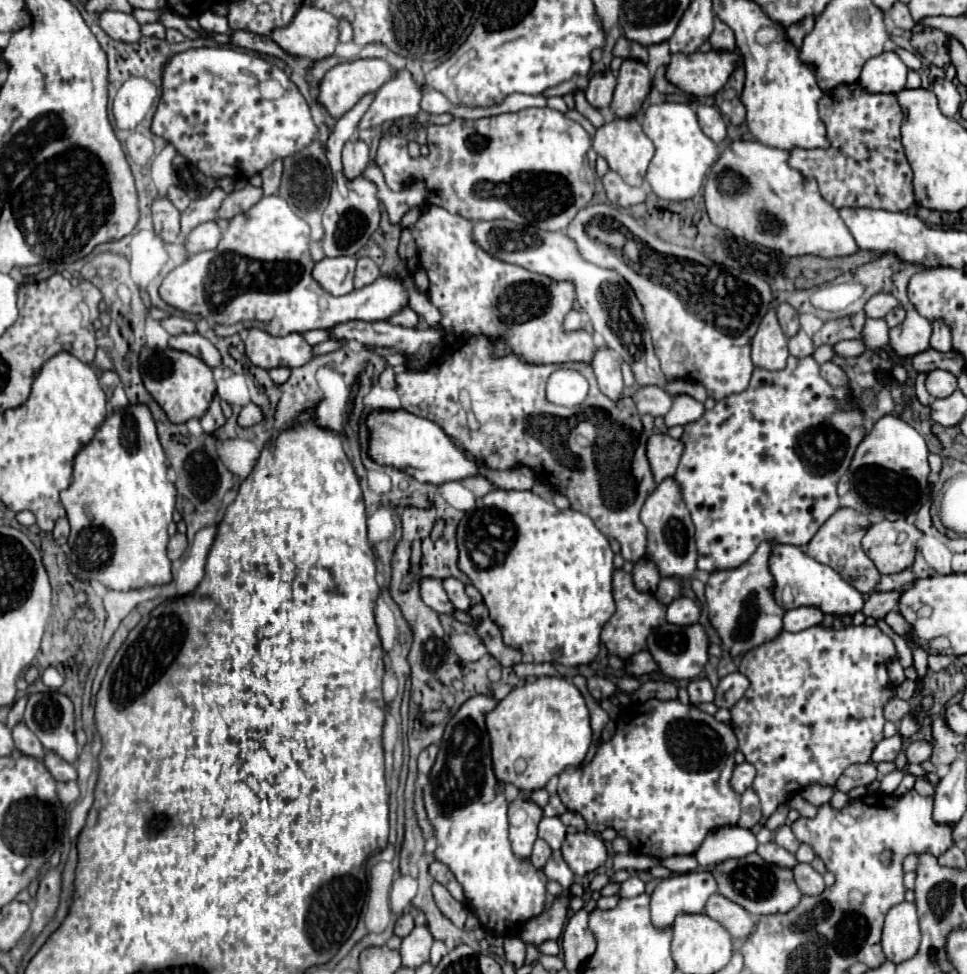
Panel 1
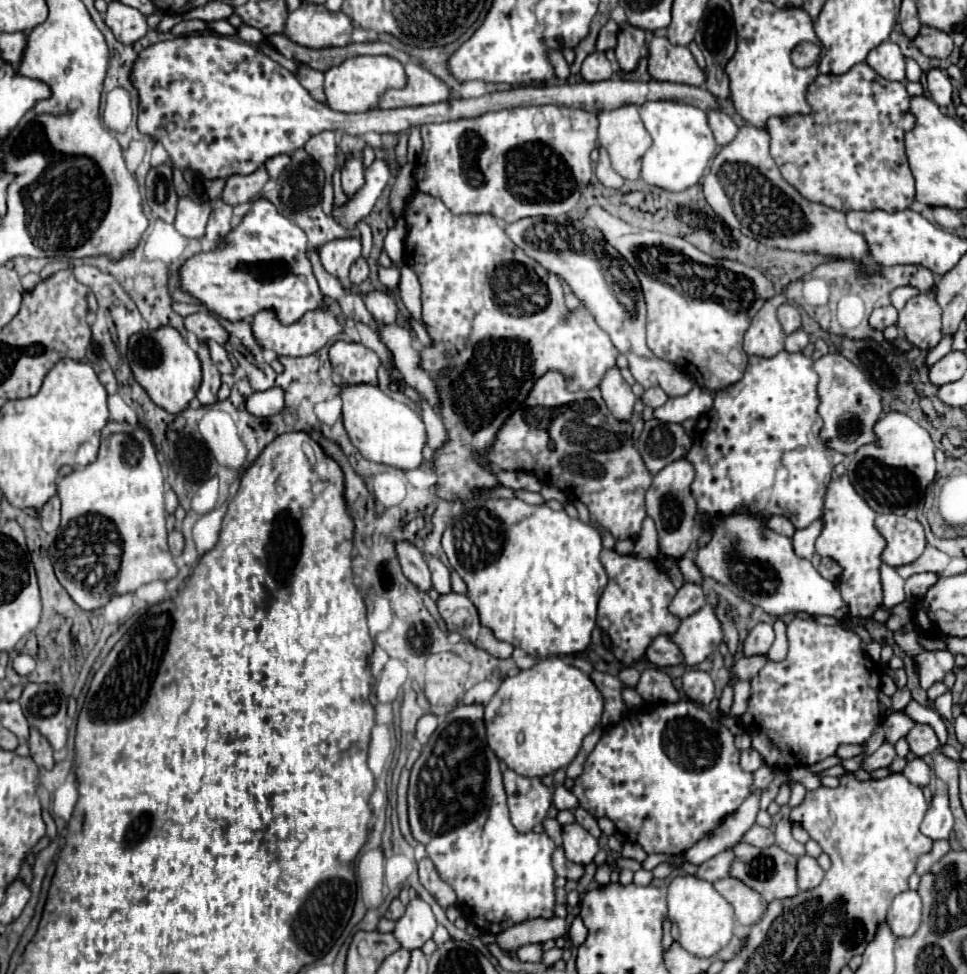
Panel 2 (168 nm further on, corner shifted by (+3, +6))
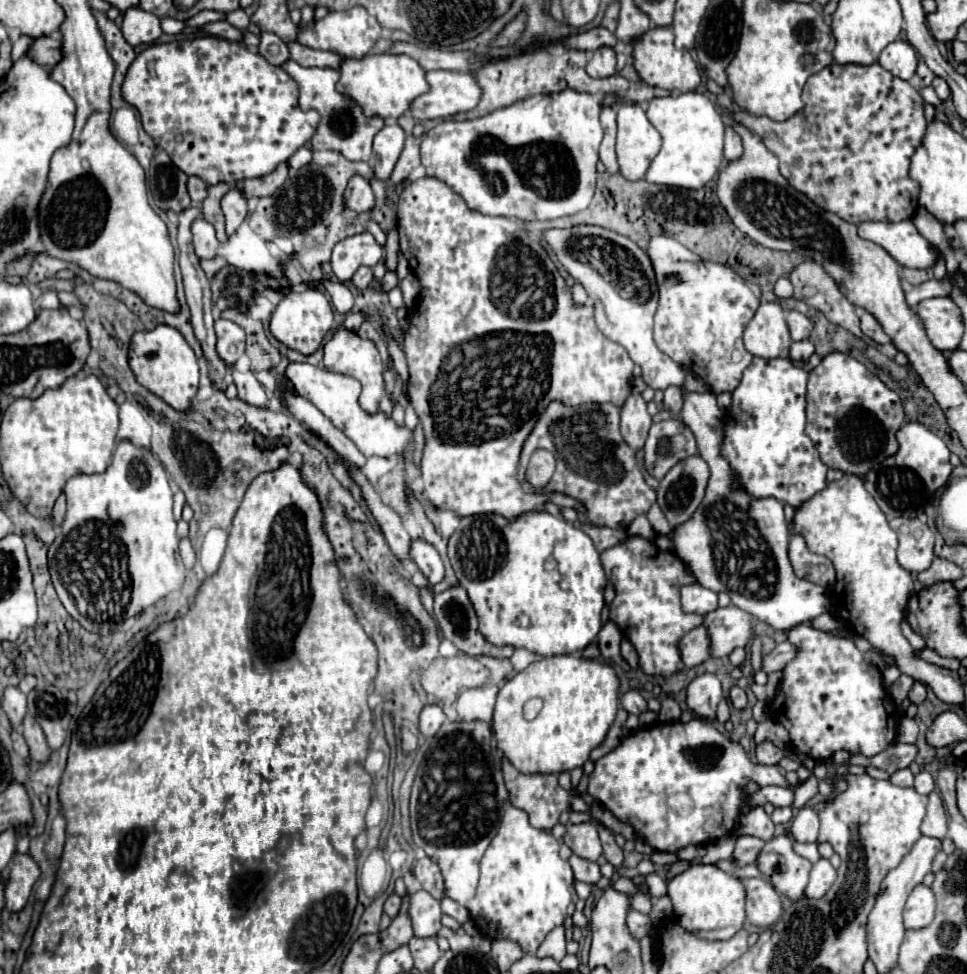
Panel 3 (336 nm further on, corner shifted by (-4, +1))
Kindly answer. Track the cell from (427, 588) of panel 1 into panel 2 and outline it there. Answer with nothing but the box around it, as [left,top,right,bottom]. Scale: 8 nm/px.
[397,543,433,591]

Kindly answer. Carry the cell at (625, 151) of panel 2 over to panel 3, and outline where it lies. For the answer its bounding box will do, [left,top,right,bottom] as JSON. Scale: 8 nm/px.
[616,104,662,180]

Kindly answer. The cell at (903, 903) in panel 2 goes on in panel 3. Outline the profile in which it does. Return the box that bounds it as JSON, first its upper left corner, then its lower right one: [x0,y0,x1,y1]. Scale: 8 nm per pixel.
[904,884,936,930]

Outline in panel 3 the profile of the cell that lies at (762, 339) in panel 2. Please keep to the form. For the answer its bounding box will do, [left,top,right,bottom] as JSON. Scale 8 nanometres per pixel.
[744,302,792,358]

